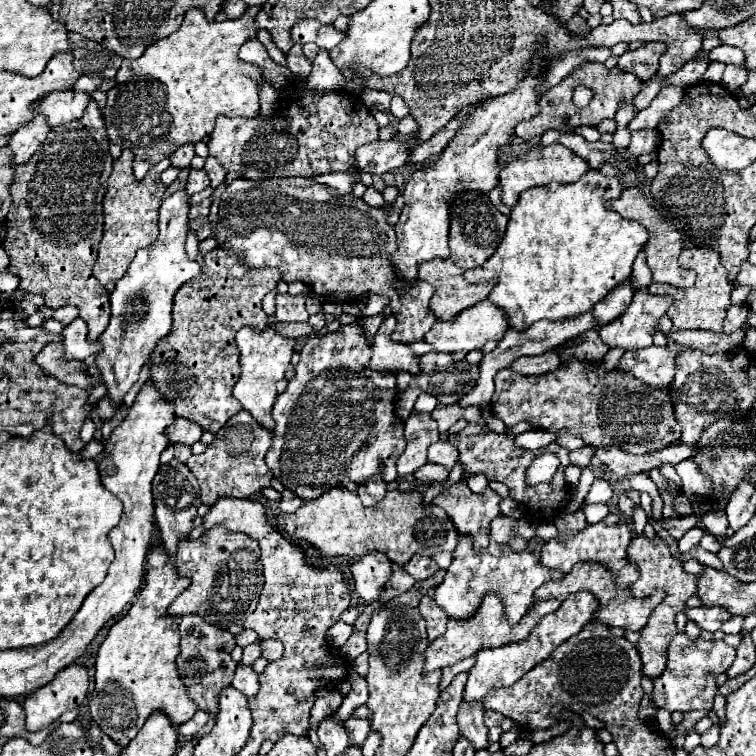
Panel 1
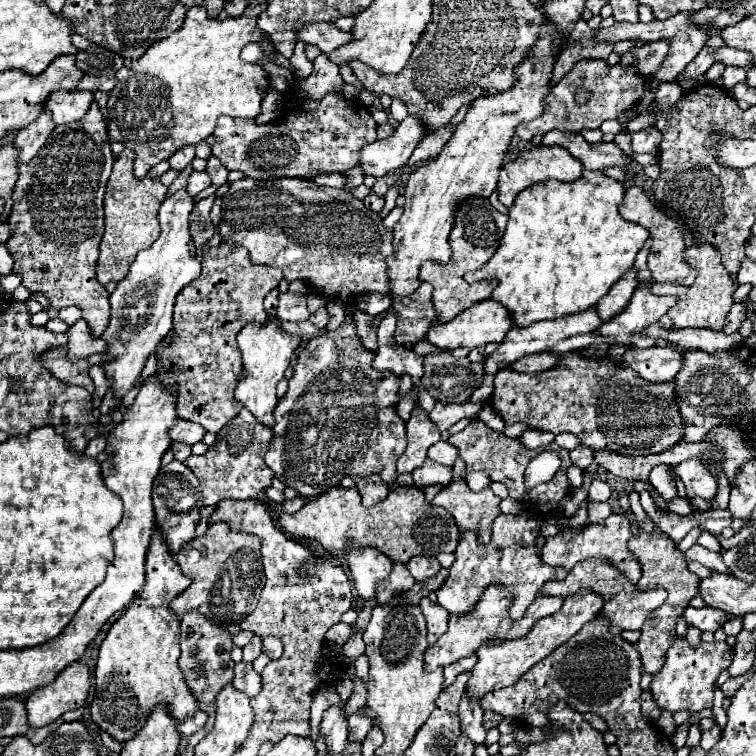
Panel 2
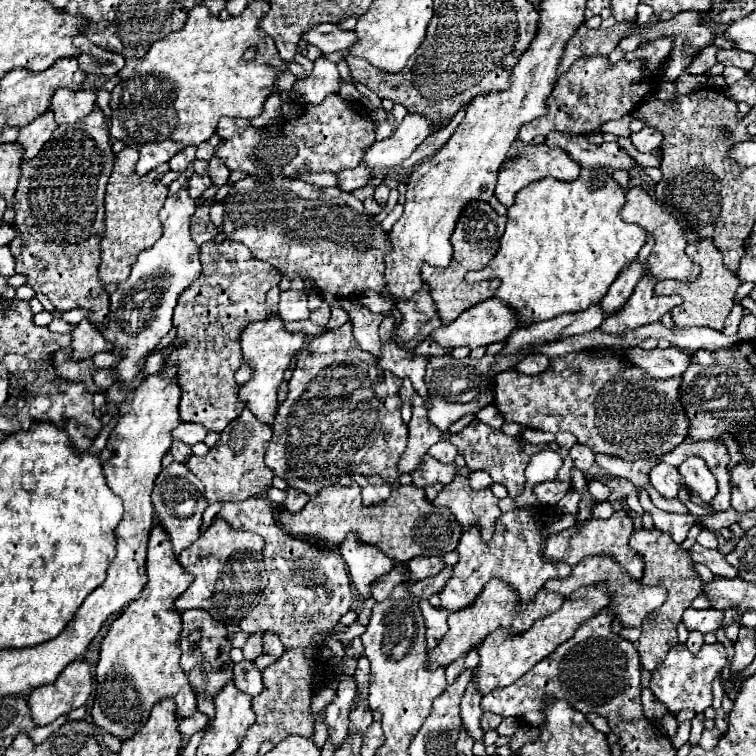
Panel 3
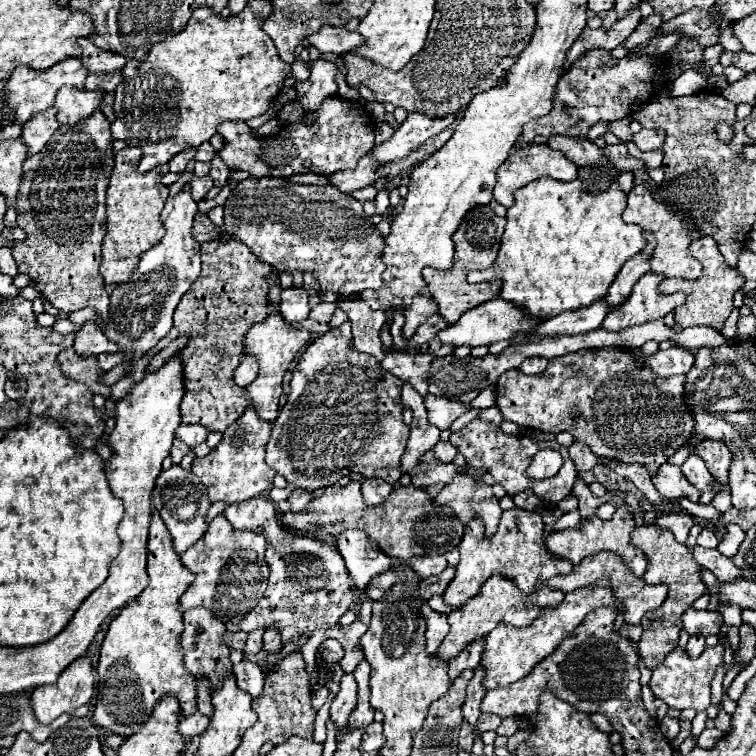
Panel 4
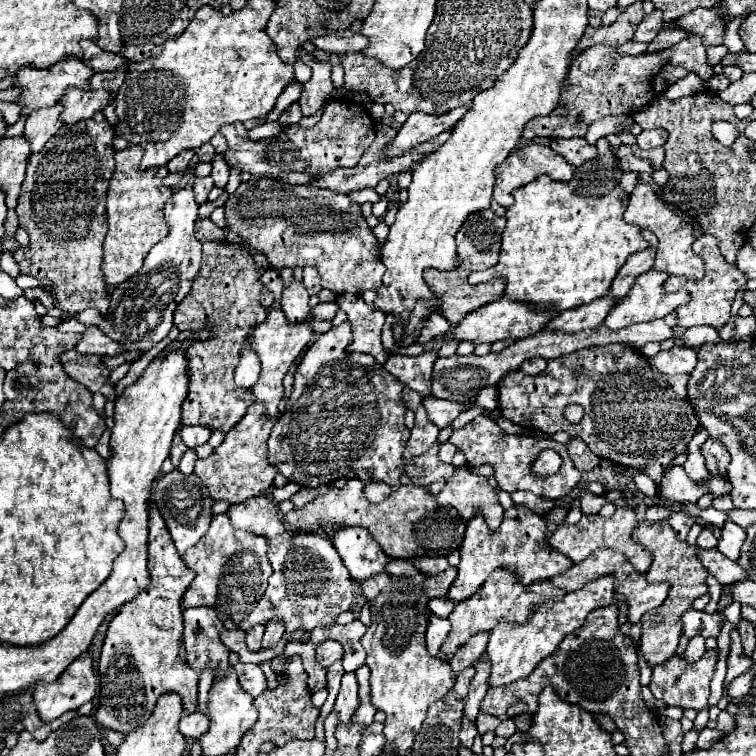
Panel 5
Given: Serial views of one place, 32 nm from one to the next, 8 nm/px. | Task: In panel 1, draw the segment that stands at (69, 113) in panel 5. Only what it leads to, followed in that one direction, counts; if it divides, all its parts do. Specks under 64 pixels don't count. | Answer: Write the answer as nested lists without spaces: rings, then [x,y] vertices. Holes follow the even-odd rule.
[[[62,90],[62,92],[50,92],[42,100],[34,104],[36,114],[44,114],[50,126],[60,126],[72,120],[78,120],[92,96],[88,92],[74,92],[74,90]]]

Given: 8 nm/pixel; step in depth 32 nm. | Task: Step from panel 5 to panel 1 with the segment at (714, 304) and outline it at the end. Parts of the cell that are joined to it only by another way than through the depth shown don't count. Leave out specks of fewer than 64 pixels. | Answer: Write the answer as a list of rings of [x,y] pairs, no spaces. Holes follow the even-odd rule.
[[[688,248],[682,252],[680,262],[684,268],[694,268],[696,272],[696,284],[692,288],[676,288],[670,284],[656,284],[652,282],[648,290],[652,294],[668,294],[672,296],[673,304],[667,311],[667,316],[672,320],[678,330],[712,330],[722,332],[722,320],[726,316],[730,302],[730,292],[734,290],[734,284],[726,278],[726,268],[720,264],[718,252],[712,248]]]

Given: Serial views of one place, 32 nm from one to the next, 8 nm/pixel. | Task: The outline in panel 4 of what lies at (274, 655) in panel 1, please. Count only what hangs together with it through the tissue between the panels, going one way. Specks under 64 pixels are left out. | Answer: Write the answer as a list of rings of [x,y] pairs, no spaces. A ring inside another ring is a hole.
[[[268,628],[264,632],[264,642],[262,642],[262,648],[268,650],[268,652],[278,652],[278,648],[282,646],[282,640],[280,640],[280,630],[278,628]]]

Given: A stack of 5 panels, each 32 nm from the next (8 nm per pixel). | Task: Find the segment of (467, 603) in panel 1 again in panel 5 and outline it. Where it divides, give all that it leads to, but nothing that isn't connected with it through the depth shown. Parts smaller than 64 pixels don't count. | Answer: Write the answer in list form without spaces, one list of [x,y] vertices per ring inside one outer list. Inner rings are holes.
[[[520,506],[518,510],[506,510],[504,520],[496,532],[488,530],[488,526],[484,524],[484,516],[480,516],[480,512],[478,512],[468,522],[464,542],[460,546],[460,556],[462,556],[462,560],[458,566],[458,576],[448,592],[448,598],[454,600],[456,604],[462,600],[468,600],[496,568],[510,568],[512,572],[520,574],[522,584],[528,586],[534,580],[552,578],[558,572],[568,570],[572,566],[572,560],[568,560],[566,556],[560,556],[560,552],[552,552],[552,548],[548,548],[546,520],[540,514],[536,514],[524,506]]]

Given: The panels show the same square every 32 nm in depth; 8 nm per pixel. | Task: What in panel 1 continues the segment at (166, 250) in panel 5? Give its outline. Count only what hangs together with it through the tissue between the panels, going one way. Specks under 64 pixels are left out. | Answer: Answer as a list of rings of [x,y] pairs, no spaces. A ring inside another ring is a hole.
[[[186,190],[174,192],[162,202],[160,234],[156,242],[136,252],[128,272],[116,282],[116,288],[110,294],[112,316],[108,328],[100,336],[104,348],[98,354],[96,366],[102,372],[108,396],[116,402],[116,408],[122,406],[122,398],[138,380],[140,368],[150,360],[152,348],[156,348],[160,338],[168,336],[172,328],[172,298],[176,290],[192,278],[200,276],[200,264],[190,260],[184,248],[188,236],[188,212],[190,196]]]

